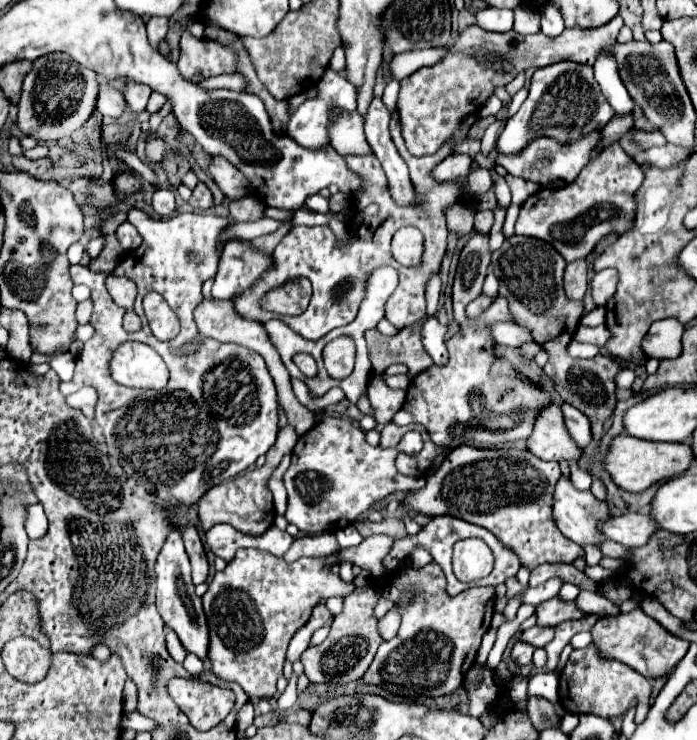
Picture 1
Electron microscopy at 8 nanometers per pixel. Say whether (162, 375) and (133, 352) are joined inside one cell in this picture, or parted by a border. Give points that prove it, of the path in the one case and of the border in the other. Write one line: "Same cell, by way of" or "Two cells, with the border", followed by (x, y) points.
Same cell, by way of (147, 366)

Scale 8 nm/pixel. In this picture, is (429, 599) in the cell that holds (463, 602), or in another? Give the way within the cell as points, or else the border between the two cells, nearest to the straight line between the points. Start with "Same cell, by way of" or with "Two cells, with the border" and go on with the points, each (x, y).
Same cell, by way of (447, 601)

